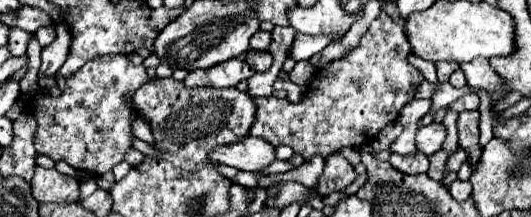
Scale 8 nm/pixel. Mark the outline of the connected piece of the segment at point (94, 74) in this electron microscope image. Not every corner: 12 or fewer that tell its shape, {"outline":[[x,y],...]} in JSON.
{"outline":[[97,55],[31,99],[35,149],[91,175],[131,147],[125,95],[147,83]]}

